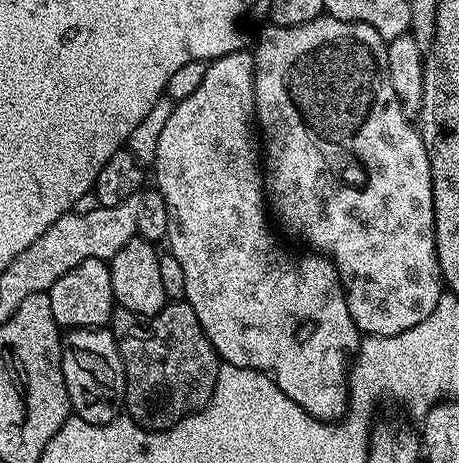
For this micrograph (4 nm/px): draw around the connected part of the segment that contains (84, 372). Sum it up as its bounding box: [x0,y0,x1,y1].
[62,327,126,423]

